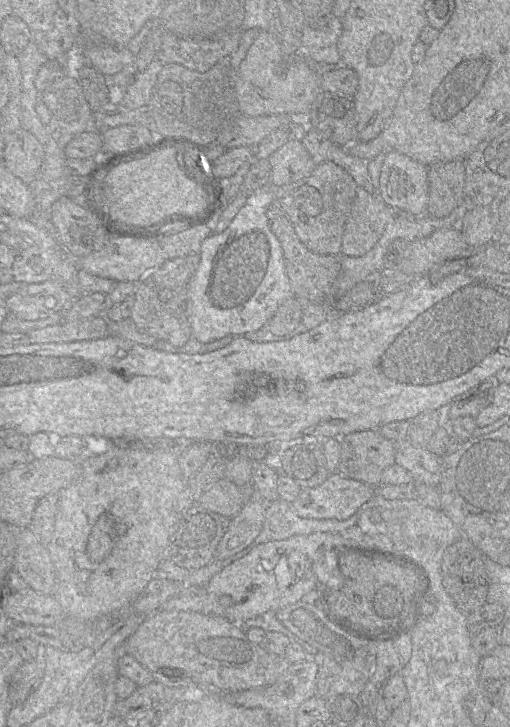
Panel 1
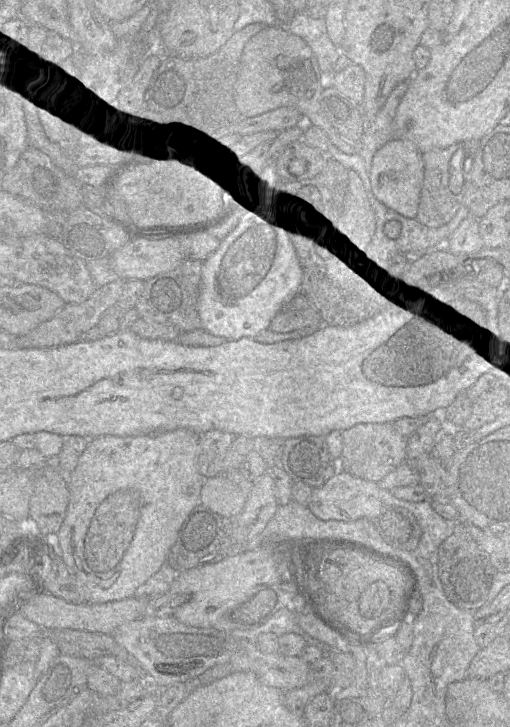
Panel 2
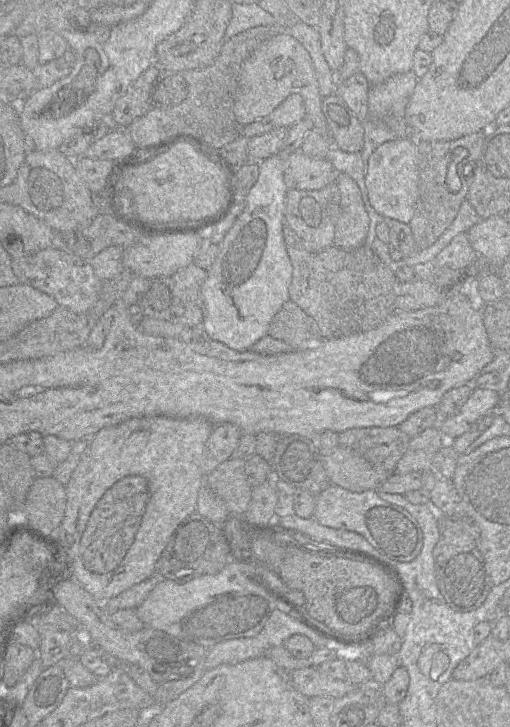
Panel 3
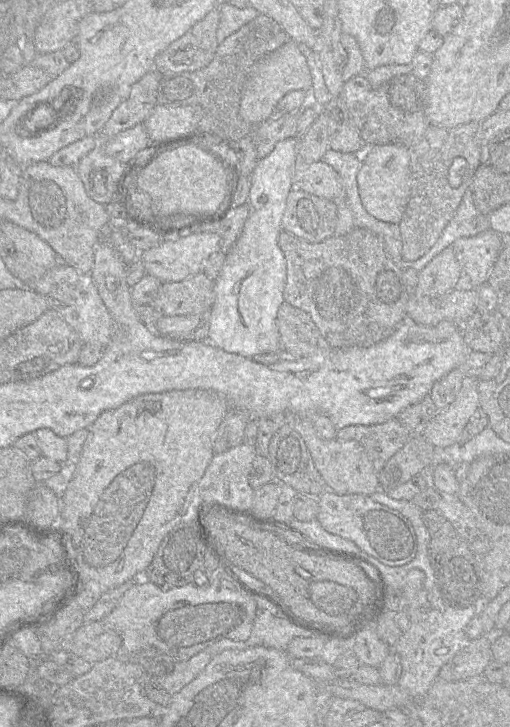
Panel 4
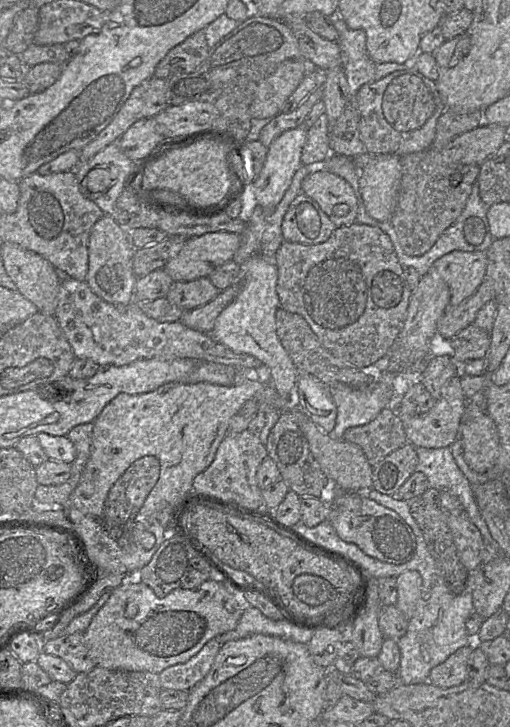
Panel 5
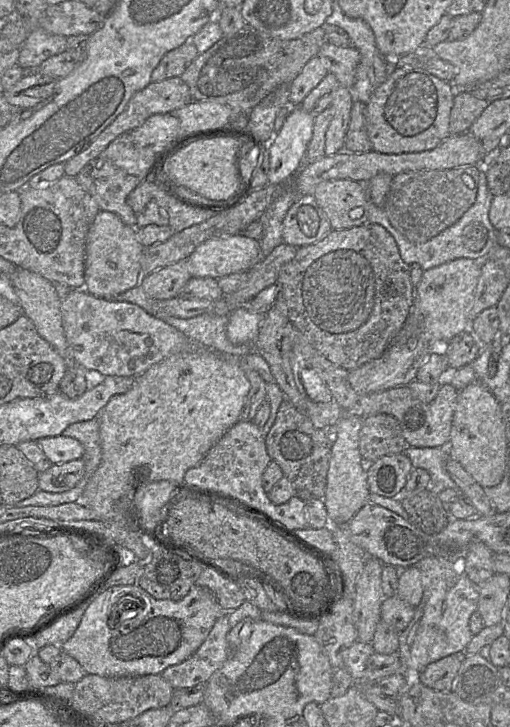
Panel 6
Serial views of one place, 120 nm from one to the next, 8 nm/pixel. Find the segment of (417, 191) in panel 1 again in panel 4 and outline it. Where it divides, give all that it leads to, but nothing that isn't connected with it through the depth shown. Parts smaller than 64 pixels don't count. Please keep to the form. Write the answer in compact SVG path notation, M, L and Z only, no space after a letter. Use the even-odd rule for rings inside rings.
M402 145L371 146L362 156L357 176L359 196L365 210L374 218L399 224L410 196L410 155Z

